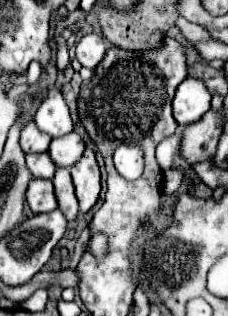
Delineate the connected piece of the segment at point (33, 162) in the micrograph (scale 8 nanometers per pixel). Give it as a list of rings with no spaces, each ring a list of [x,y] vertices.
[[[27,154],[27,168],[33,178],[53,178],[55,174],[55,164],[51,162],[49,154]]]

